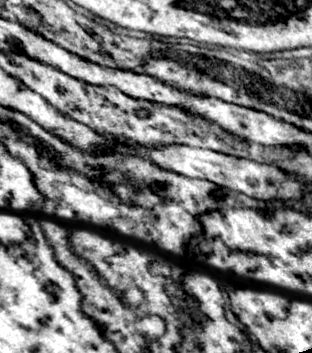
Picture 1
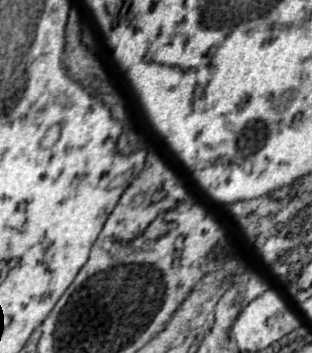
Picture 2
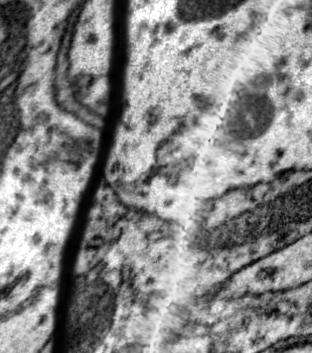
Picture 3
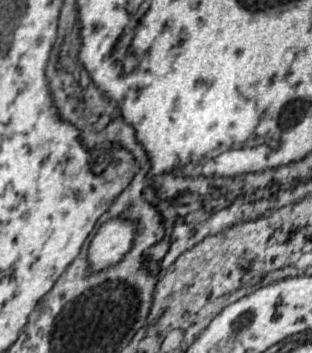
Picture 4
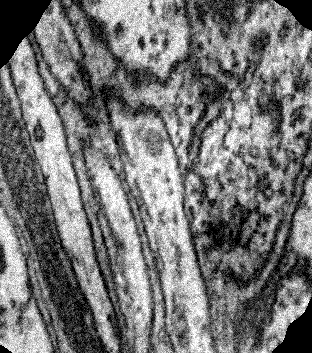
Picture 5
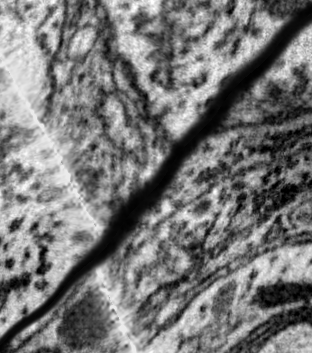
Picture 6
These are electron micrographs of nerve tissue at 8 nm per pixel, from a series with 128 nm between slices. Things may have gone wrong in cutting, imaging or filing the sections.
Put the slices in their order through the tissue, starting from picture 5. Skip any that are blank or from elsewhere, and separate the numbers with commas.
5, 1, 6, 4, 2, 3

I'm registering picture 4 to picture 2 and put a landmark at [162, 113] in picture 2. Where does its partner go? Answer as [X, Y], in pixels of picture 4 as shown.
[186, 95]

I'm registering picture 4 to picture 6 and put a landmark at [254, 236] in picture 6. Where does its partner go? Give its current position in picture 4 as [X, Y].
[272, 259]

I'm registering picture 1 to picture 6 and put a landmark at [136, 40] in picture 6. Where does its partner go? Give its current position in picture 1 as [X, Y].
[181, 296]

